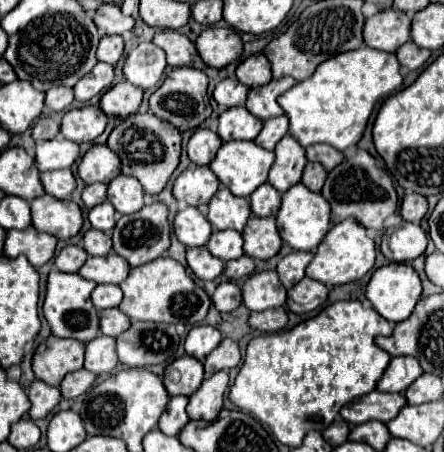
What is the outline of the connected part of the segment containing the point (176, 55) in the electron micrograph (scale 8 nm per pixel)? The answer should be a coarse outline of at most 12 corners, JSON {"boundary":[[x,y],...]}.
{"boundary":[[162,30],[152,42],[172,68],[198,56],[196,44],[176,30]]}

